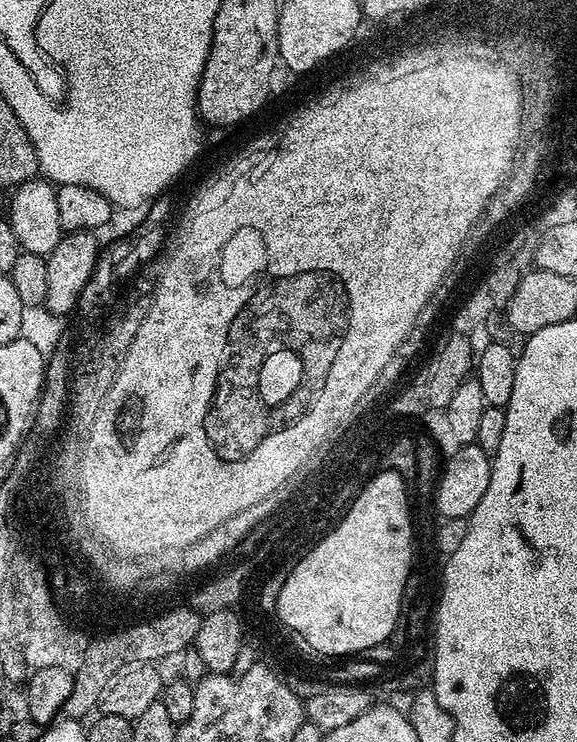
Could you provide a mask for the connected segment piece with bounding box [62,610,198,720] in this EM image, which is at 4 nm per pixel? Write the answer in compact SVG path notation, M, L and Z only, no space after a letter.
M180 610L180 612L166 614L158 620L152 620L148 624L136 626L132 630L114 634L114 636L108 636L108 638L96 642L88 650L88 656L83 656L82 666L79 667L78 674L75 676L74 689L71 690L70 696L64 703L63 713L69 719L83 719L84 715L88 712L91 713L96 708L94 705L94 698L98 692L96 688L104 686L104 680L114 670L108 666L114 666L120 660L132 660L132 656L134 658L153 658L156 662L163 661L168 656L174 655L173 657L175 657L192 644L190 636L194 634L196 626L198 626L196 616L186 610Z

